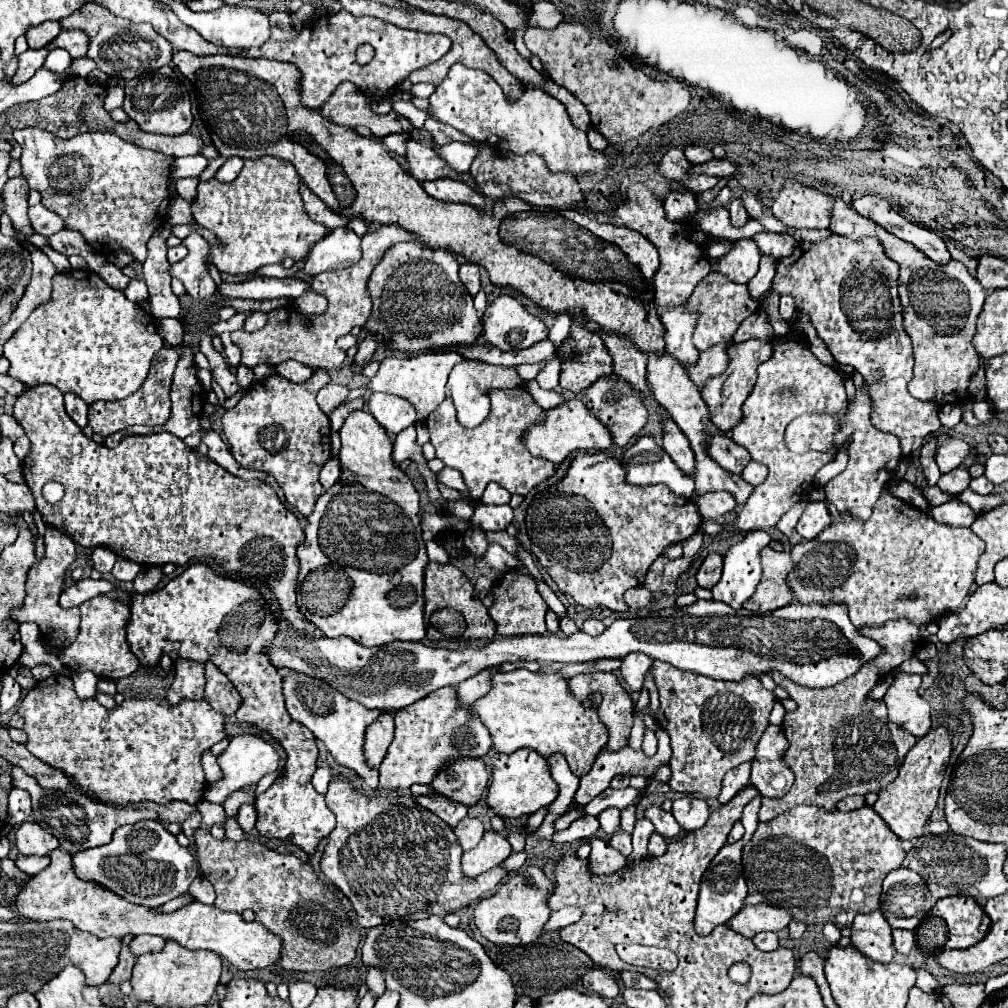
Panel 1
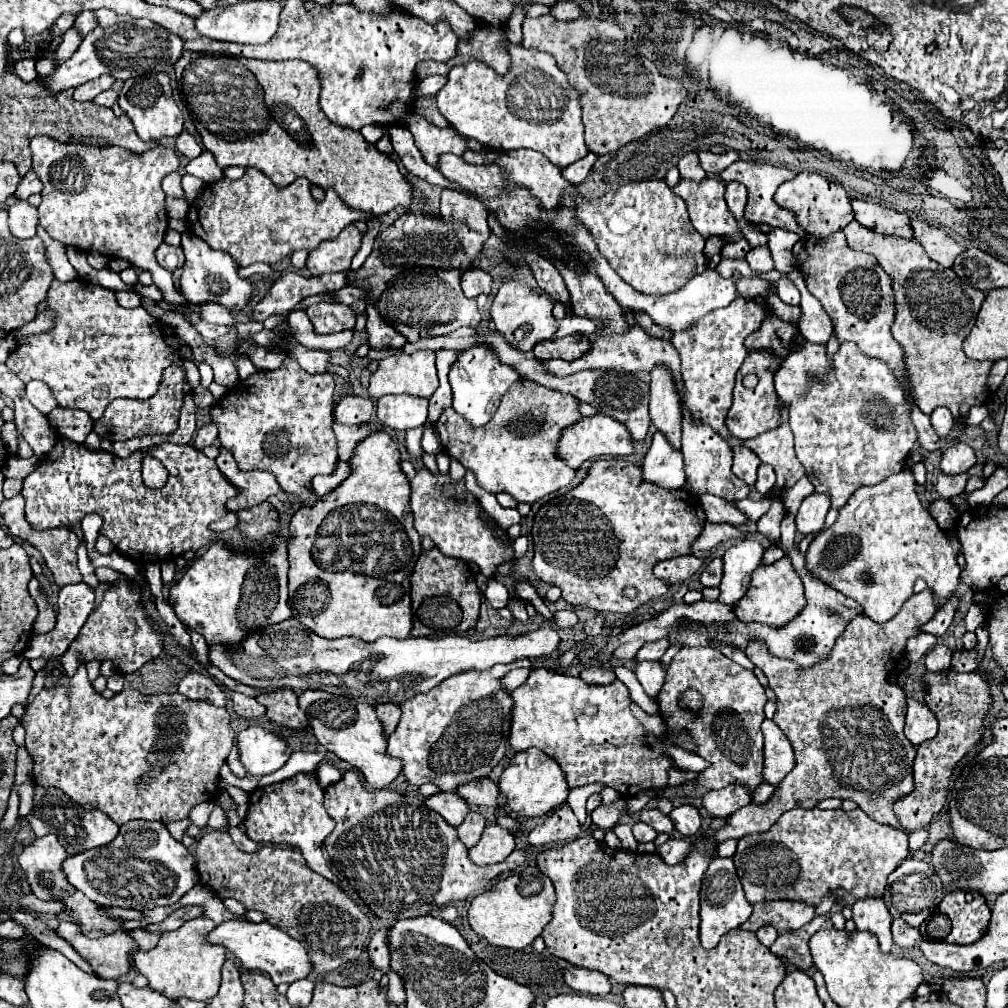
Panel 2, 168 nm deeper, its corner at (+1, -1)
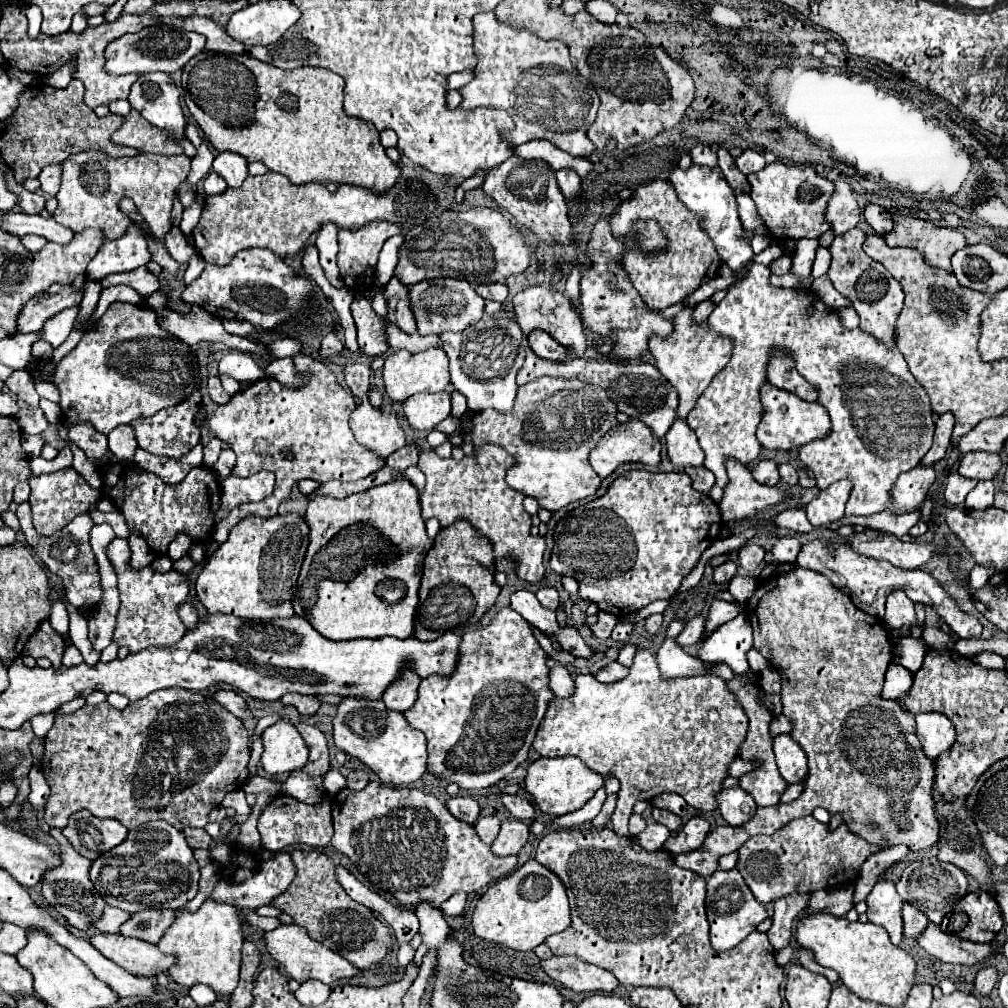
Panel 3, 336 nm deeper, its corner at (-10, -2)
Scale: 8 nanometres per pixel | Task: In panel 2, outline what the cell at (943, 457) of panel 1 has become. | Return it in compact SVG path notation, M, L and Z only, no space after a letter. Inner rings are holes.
M951 443L945 451L943 451L943 459L941 459L941 471L945 475L959 475L959 473L967 473L973 465L975 465L975 451L967 445L967 443Z

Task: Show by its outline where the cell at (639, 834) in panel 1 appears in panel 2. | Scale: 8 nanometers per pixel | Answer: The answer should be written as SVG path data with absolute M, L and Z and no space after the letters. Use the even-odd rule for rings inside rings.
M637 821L635 825L633 825L633 835L635 835L635 839L637 841L653 841L655 837L657 837L657 831L653 829L653 827L649 827L647 823L643 823L643 821Z

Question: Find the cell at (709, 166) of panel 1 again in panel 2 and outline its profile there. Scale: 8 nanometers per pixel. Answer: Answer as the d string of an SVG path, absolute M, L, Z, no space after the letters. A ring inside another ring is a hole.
M735 161L731 167L723 169L719 173L719 177L729 183L729 181L737 181L737 183L743 183L747 187L748 198L747 205L745 207L744 219L749 223L765 223L769 227L779 227L779 229L787 229L787 231L795 231L797 235L801 235L801 239L805 239L805 233L803 229L799 229L795 217L781 209L775 201L773 201L773 195L779 187L779 183L783 181L789 181L791 177L795 177L795 171L791 169L785 169L785 167L773 167L773 165L755 165L755 163L749 163L749 161Z

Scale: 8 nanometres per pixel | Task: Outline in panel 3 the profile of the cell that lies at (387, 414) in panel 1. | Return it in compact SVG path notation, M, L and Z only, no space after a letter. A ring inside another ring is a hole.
M450 392L414 394L404 402L404 414L416 430L432 430L438 422L450 416L450 410Z

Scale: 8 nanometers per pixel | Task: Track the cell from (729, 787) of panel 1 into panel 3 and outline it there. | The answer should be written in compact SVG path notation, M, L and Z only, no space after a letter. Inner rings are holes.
M726 788L726 790L722 790L722 794L718 794L718 808L722 812L722 818L728 824L742 826L756 814L758 806L746 790Z

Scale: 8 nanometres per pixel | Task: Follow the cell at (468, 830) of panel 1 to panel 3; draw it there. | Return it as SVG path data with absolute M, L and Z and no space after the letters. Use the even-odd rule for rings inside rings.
M490 814L490 816L482 816L478 818L478 822L474 824L478 836L482 838L482 842L486 844L492 844L494 838L498 836L498 830L500 830L500 818L496 814Z

